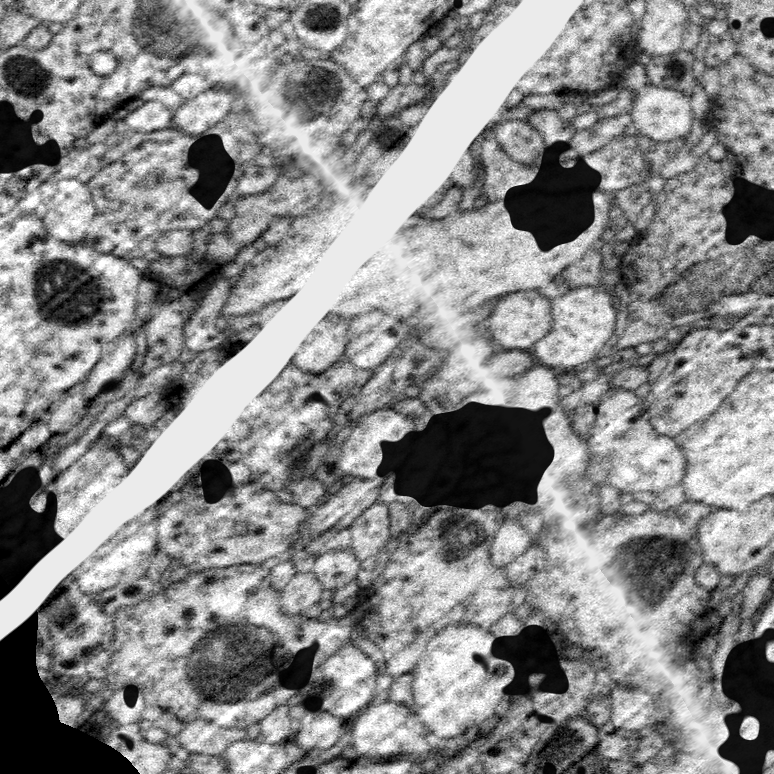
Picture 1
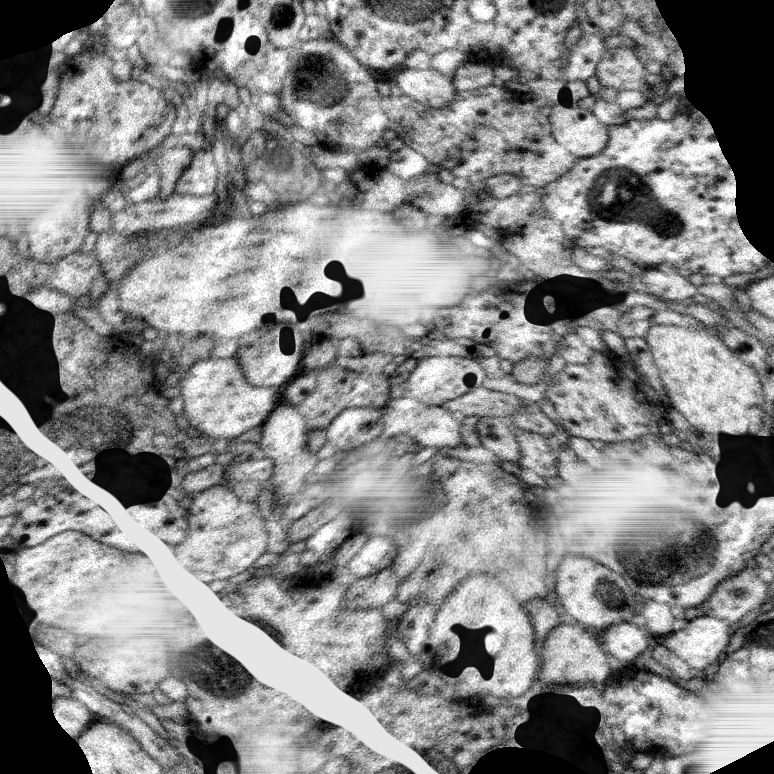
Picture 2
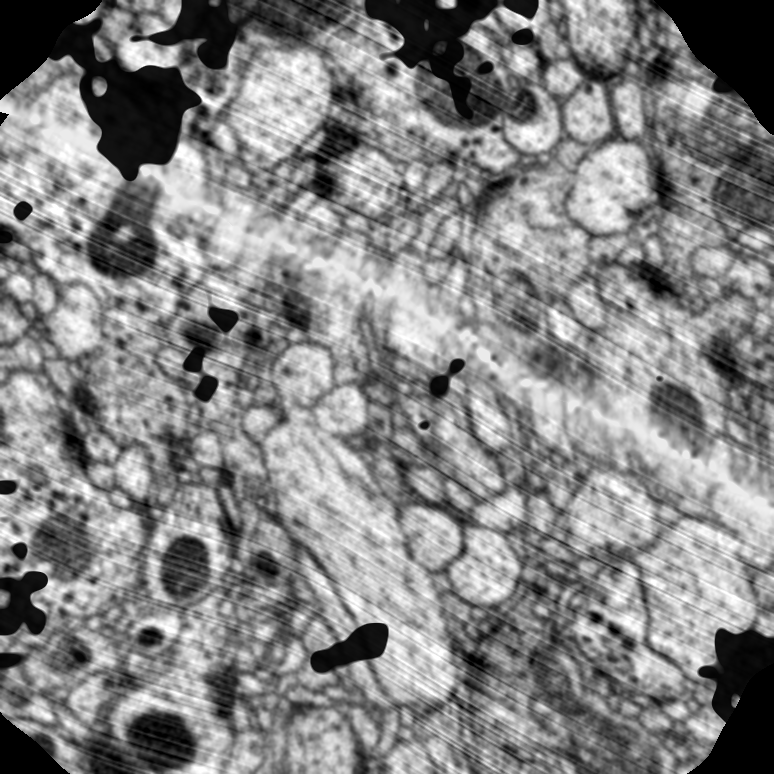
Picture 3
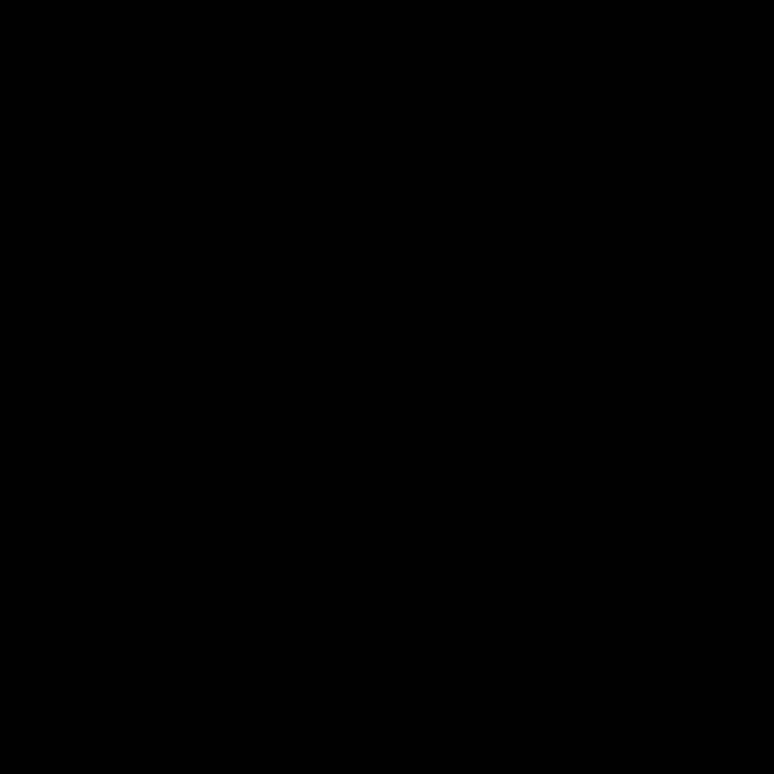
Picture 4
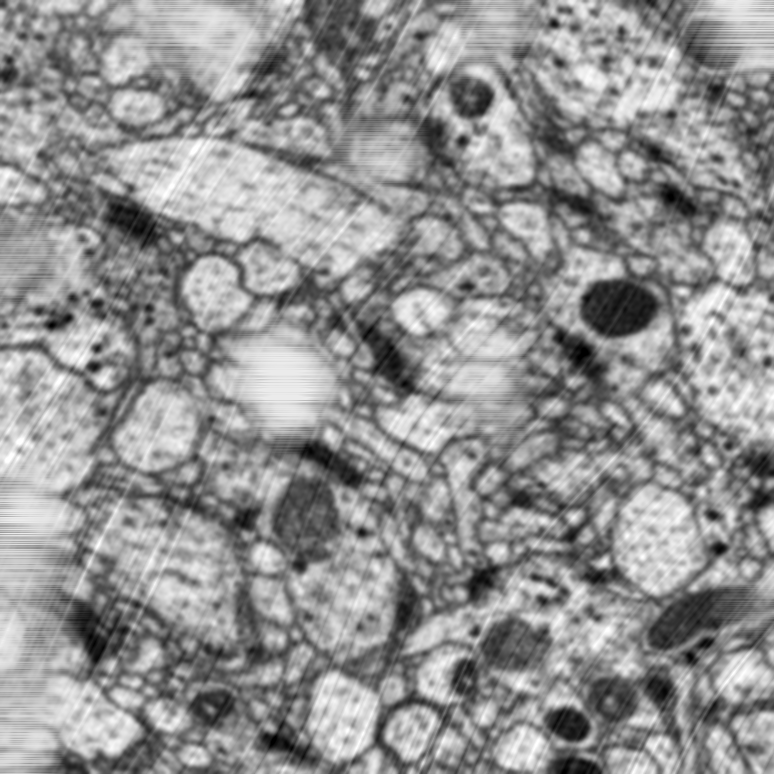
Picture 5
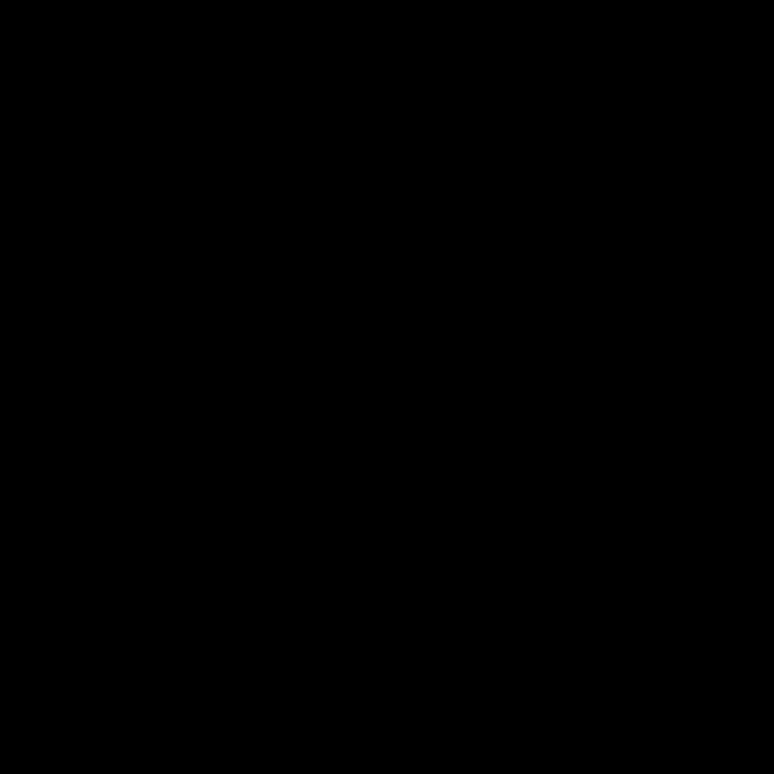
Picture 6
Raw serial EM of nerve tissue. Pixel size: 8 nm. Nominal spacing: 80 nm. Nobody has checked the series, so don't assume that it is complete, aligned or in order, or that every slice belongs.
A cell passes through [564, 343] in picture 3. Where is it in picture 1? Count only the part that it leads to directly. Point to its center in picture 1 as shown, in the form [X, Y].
[510, 540]

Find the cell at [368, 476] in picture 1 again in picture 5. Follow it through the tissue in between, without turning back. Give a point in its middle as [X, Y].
[426, 423]

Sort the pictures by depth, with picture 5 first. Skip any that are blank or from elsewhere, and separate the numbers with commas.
5, 3, 2, 1

